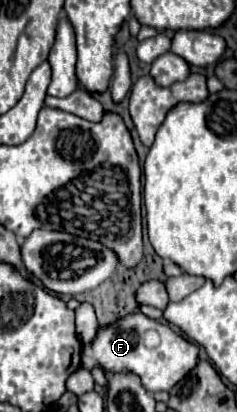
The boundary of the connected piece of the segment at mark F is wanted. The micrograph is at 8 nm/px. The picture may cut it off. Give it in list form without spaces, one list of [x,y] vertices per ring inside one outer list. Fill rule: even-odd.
[[[139,311],[133,315],[127,315],[125,319],[119,319],[117,323],[109,325],[107,329],[101,329],[97,333],[97,337],[83,347],[83,353],[81,353],[81,365],[85,369],[91,369],[97,365],[97,367],[103,367],[113,373],[123,371],[123,369],[133,371],[141,377],[141,383],[149,393],[169,391],[189,371],[193,371],[197,361],[199,361],[197,345],[193,345],[187,339],[183,339],[181,335],[173,333],[173,329],[169,325],[153,321]],[[149,333],[157,335],[157,345],[151,345],[151,347],[147,345],[145,337],[149,337]]]

